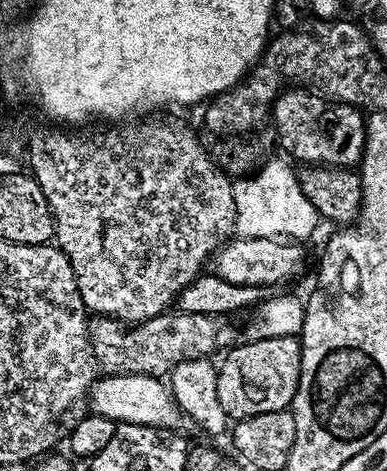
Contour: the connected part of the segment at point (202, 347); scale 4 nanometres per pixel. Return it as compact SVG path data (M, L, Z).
M166 312L140 324L126 328L116 318L97 316L89 322L89 337L96 365L101 366L106 375L111 374L149 374L152 378L164 379L173 373L183 359L190 356L209 356L217 346L217 337L221 330L217 327L218 319L208 314L183 314Z

